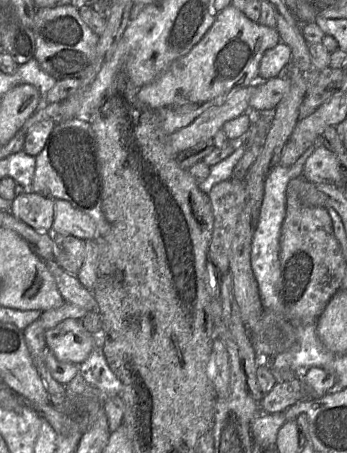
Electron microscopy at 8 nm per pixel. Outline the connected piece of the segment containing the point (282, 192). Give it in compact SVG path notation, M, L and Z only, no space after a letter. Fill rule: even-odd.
M317 146L308 148L291 166L277 164L268 173L264 182L264 196L260 208L260 215L252 238L251 266L256 278L264 310L273 312L285 318L285 306L277 289L279 278L279 251L281 228L286 214L286 187L290 180L303 176L306 160Z

